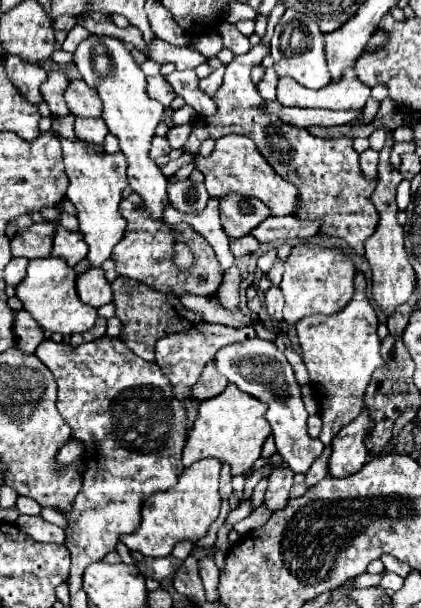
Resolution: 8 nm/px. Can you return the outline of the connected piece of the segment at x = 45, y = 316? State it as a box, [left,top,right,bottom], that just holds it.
[17,256,97,334]

